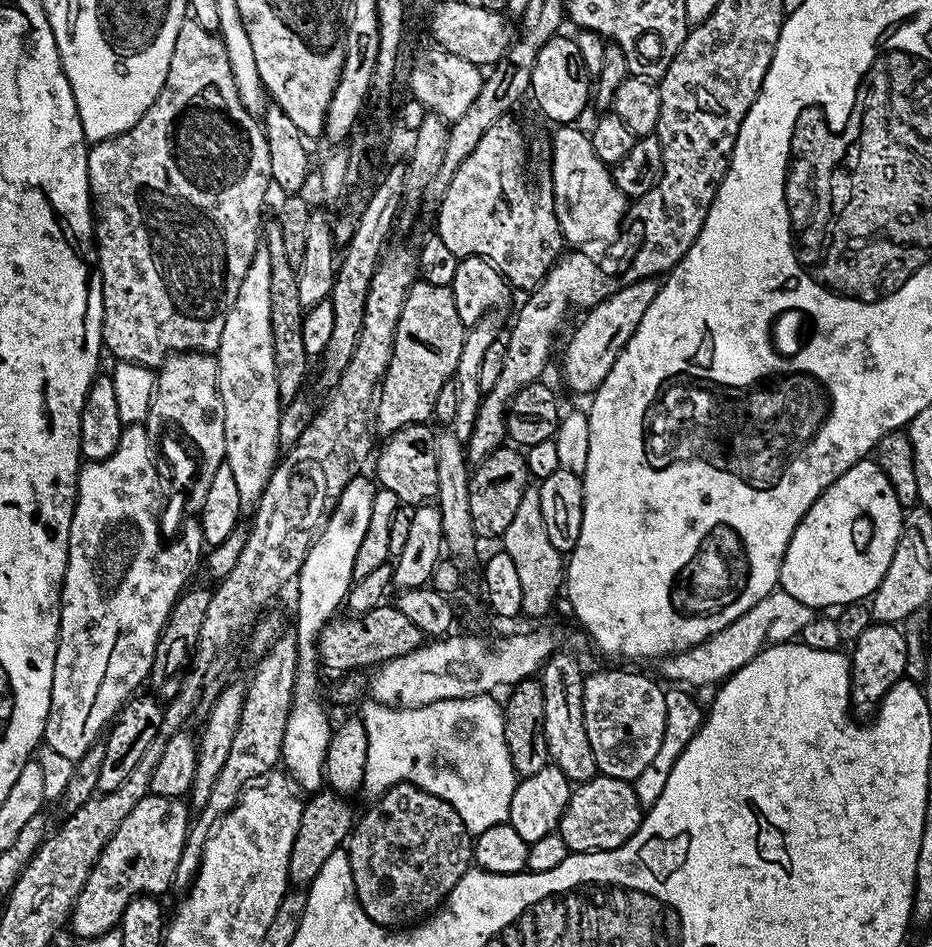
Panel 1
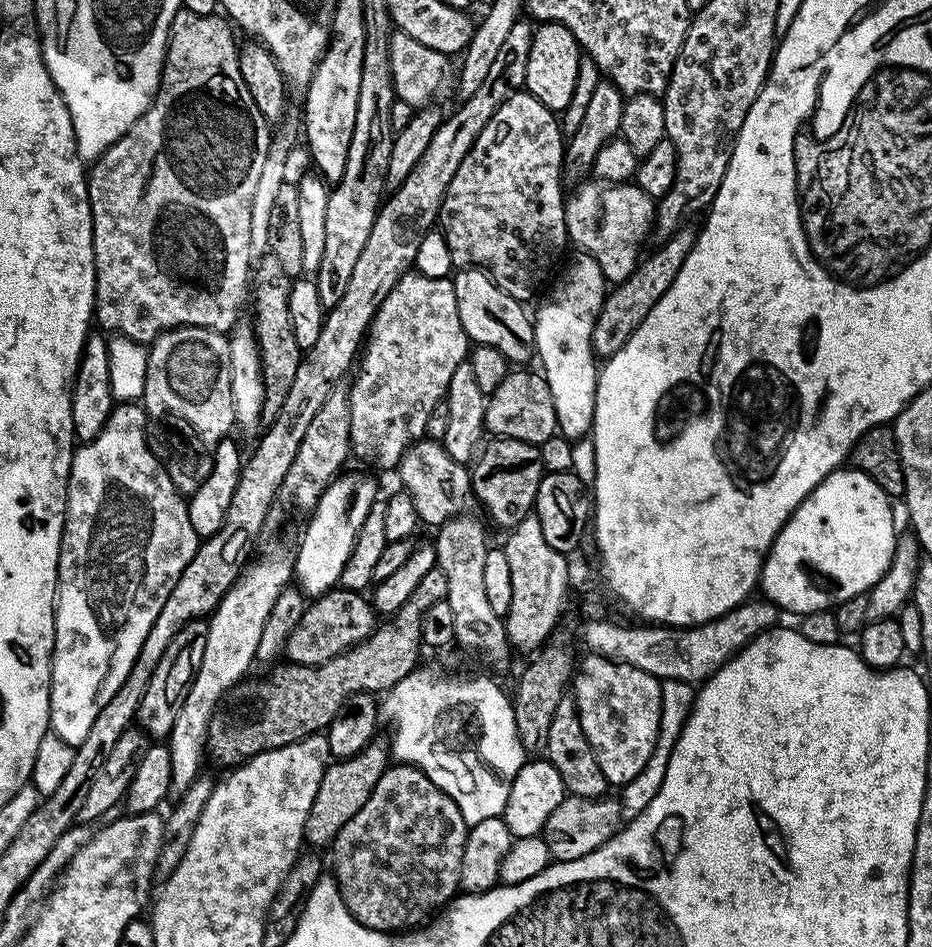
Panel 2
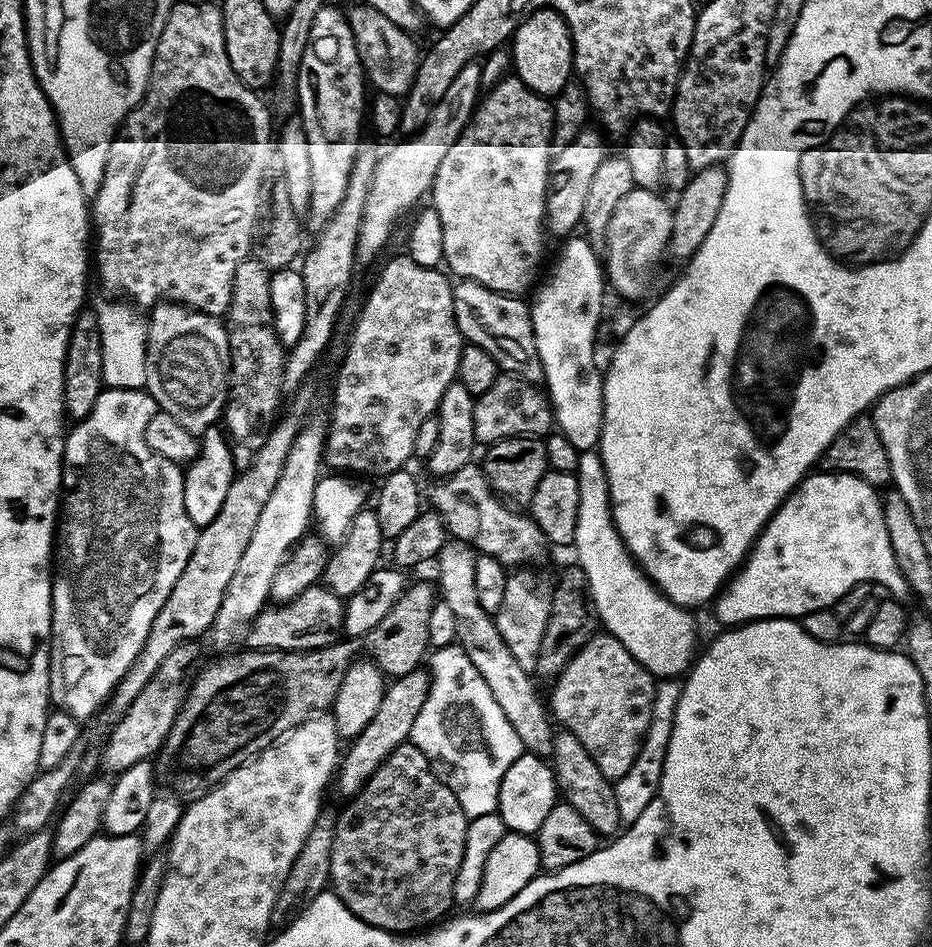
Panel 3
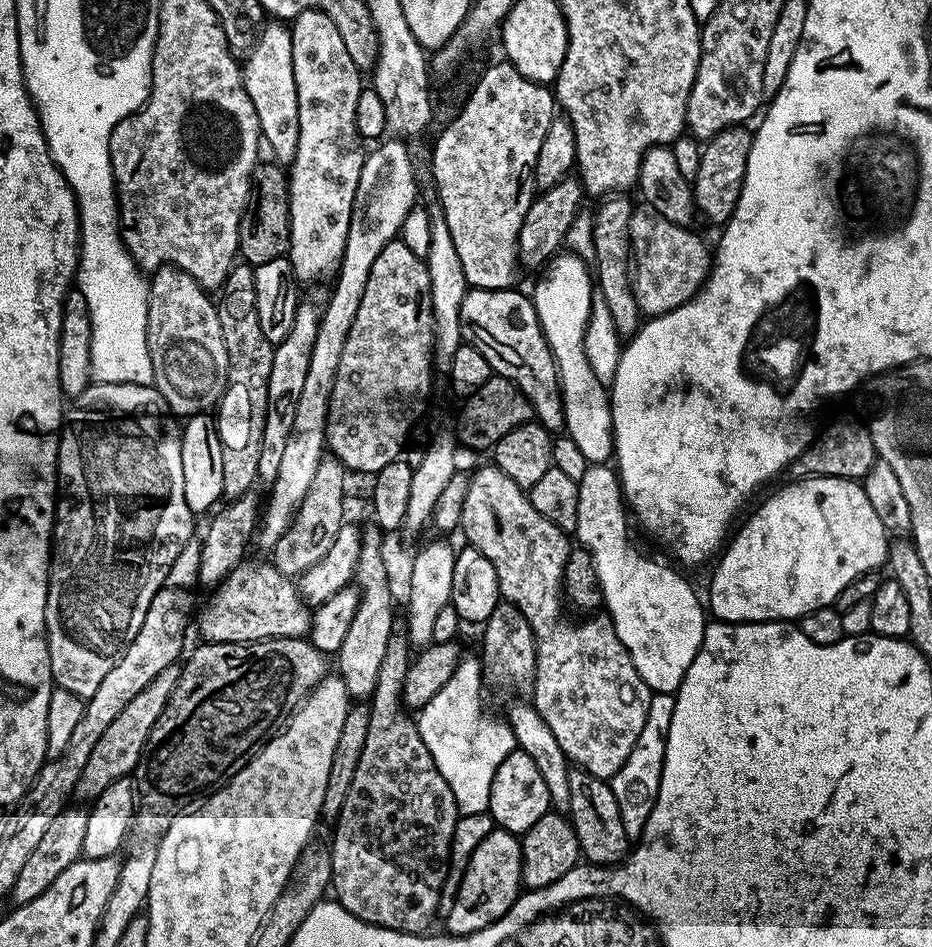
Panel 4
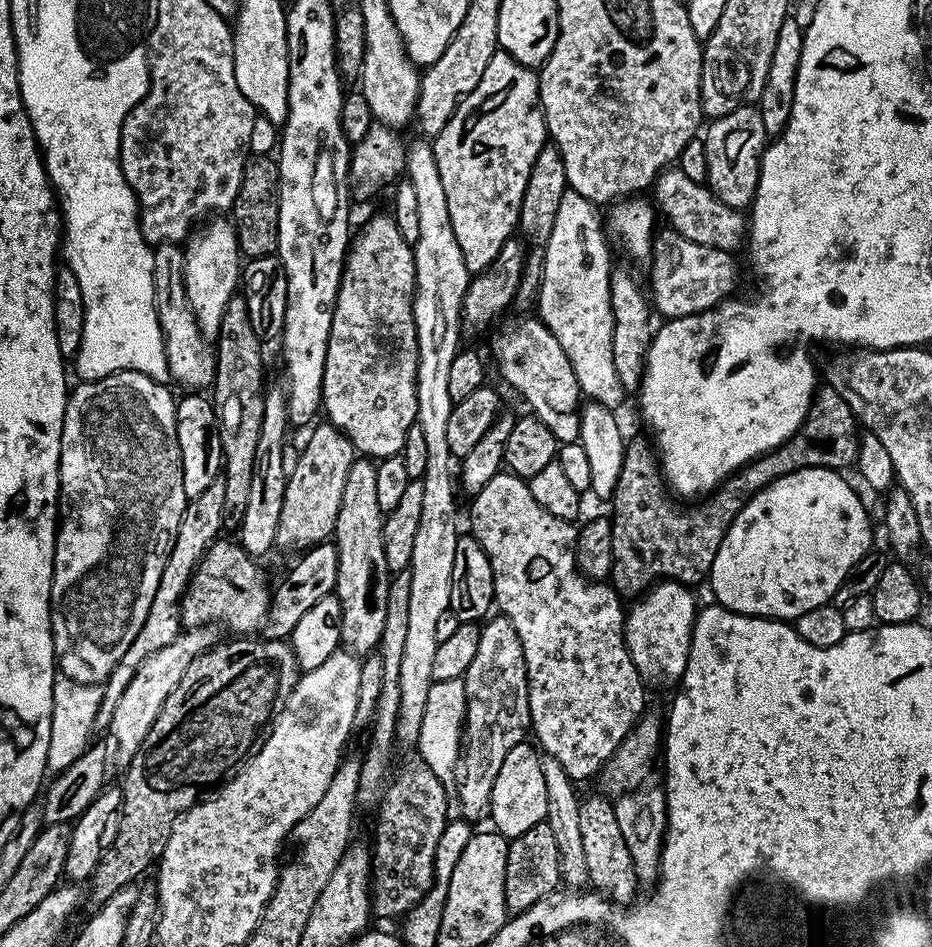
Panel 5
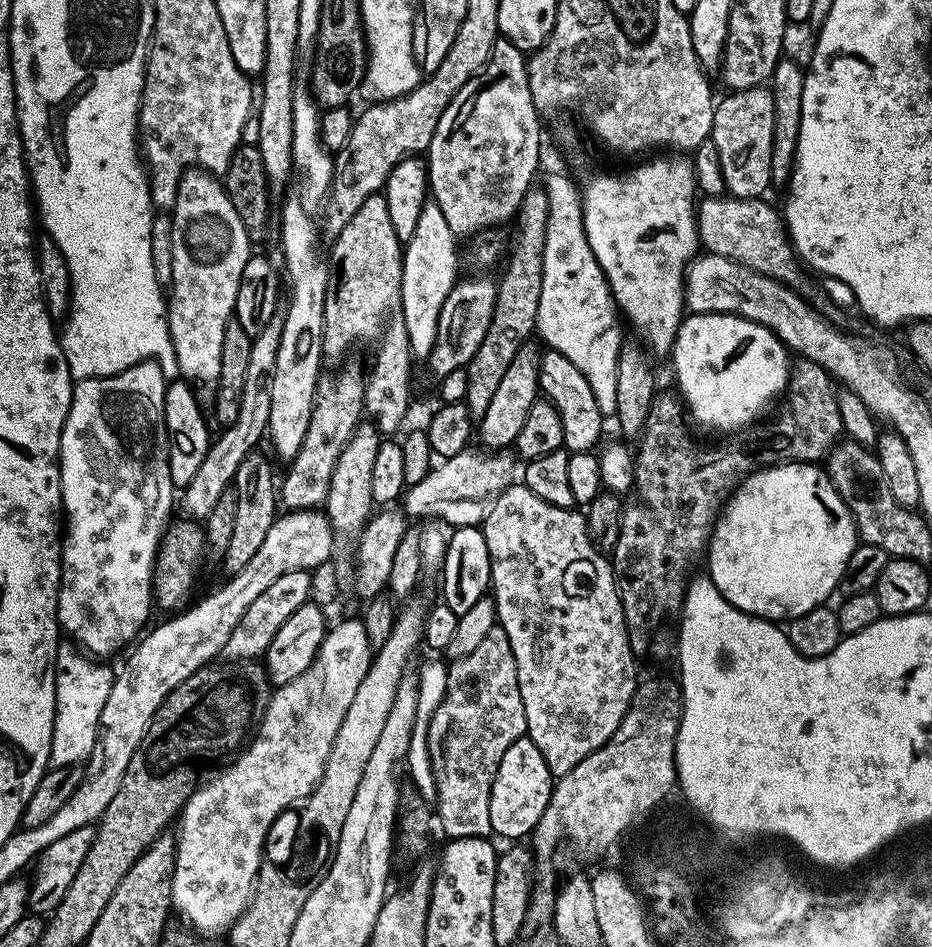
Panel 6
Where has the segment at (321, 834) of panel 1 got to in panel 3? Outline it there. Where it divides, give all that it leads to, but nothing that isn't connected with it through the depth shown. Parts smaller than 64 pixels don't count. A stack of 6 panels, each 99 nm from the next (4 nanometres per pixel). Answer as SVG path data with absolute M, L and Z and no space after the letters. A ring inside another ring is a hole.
M419 667L410 670L410 674L395 677L385 687L382 702L374 718L367 724L366 730L362 730L360 736L352 739L339 759L338 771L334 776L334 788L337 788L344 798L358 795L365 782L374 774L374 770L378 770L378 766L382 766L382 762L411 737L414 722L419 712L422 711L422 706L426 706L426 698L431 685L431 675L423 667Z

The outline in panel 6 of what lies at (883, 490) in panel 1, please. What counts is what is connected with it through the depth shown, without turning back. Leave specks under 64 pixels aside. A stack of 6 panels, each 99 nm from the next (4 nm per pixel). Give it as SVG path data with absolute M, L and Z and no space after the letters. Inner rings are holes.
M774 464L771 468L761 468L752 472L736 485L731 496L728 497L721 513L716 517L716 525L712 527L712 539L708 542L706 557L708 556L707 575L711 576L714 586L738 610L749 612L751 616L760 616L764 620L773 622L787 622L806 614L810 610L821 607L828 595L835 593L843 578L850 556L858 545L856 524L852 521L850 510L846 502L834 490L832 480L827 471L816 464Z

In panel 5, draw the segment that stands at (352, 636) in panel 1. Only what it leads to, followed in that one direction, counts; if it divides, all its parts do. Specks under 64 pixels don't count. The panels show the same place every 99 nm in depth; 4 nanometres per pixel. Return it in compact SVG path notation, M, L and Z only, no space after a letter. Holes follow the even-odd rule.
M235 539L213 542L204 551L204 557L200 560L200 565L192 572L192 577L188 583L188 588L184 592L184 597L180 603L180 623L185 629L202 628L205 626L221 626L225 624L228 628L233 628L236 634L252 634L261 627L268 619L268 606L270 603L269 585L264 585L264 576L260 573L260 568L255 559L248 555L239 542Z

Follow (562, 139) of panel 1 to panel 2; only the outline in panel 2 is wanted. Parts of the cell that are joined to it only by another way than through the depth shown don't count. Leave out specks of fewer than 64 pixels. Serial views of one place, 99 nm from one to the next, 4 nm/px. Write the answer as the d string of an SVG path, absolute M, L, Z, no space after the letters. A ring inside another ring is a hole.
M588 178L585 184L569 191L564 202L568 239L573 245L577 244L575 247L579 251L596 259L605 281L615 286L630 278L635 270L641 255L640 247L654 228L656 206L657 201L634 182L609 184Z

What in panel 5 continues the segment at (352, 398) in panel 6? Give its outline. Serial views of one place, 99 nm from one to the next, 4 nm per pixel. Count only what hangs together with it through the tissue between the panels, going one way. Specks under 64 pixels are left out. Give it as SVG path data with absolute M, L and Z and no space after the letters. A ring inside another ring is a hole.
M327 422L320 423L311 429L313 432L309 434L296 465L291 465L288 474L276 535L277 545L281 549L307 550L325 543L335 533L338 506L342 506L342 490L346 490L346 474L350 474L350 466L358 459L356 447L344 432L339 432Z

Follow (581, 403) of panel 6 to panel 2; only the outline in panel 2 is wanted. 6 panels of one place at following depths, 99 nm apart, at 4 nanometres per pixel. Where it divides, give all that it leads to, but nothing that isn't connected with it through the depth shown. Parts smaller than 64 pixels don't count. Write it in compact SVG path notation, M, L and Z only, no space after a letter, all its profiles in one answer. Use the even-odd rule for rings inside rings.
M471 266L461 267L455 273L452 285L454 298L458 298L458 318L462 318L464 333L473 345L494 346L494 350L503 354L512 366L527 365L524 363L536 356L533 317L521 301L503 292L487 272Z

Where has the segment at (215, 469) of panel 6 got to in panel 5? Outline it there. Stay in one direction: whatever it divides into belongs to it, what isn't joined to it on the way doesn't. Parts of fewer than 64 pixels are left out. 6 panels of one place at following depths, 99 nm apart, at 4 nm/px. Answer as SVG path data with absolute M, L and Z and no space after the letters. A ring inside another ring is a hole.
M220 478L213 481L209 488L202 490L202 494L198 494L198 498L189 500L186 510L182 514L182 522L178 522L178 534L174 538L172 549L166 558L166 566L162 566L162 578L158 578L158 590L154 594L154 602L150 602L150 611L146 614L146 622L142 622L142 630L138 630L134 642L130 642L130 650L126 650L126 654L122 654L118 666L114 666L114 670L102 685L104 693L100 709L97 712L97 725L107 726L111 722L111 716L114 714L114 708L118 705L122 692L130 685L130 680L134 678L134 674L142 666L142 662L145 662L146 658L156 650L161 650L173 642L174 638L178 637L182 631L180 603L188 588L192 572L200 565L200 560L204 557L204 551L221 535L223 500L225 500L225 491L223 479Z

